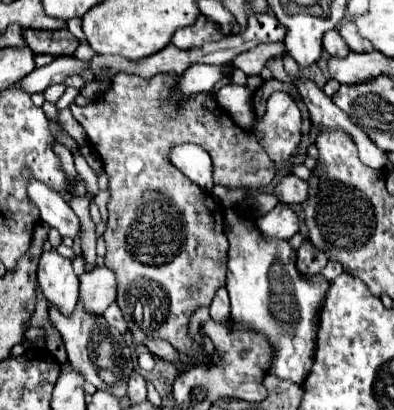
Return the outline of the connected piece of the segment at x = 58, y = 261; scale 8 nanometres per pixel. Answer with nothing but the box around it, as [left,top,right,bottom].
[38,248,80,314]

